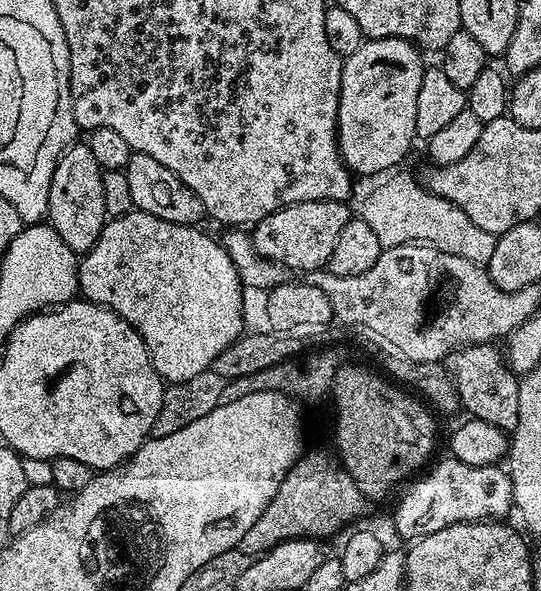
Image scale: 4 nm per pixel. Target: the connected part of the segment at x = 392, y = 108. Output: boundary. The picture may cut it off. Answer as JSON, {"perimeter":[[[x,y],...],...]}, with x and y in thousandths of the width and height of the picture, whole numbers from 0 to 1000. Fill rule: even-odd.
{"perimeter":[[[682,64],[665,76],[662,88],[634,100],[621,239],[628,242],[628,264],[652,296],[708,296],[712,291],[730,289],[738,283],[732,279],[752,264],[762,239],[771,239],[767,190],[774,149],[787,117],[787,105],[776,96],[778,86],[749,64]]]}

